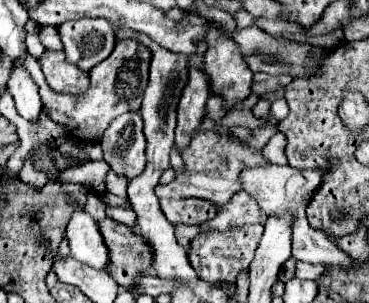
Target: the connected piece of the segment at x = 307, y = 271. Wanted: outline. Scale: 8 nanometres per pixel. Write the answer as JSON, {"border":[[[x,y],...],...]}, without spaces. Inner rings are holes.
{"border":[[[305,262],[296,263],[296,277],[317,281],[325,272],[325,267],[321,264],[312,265]]]}

